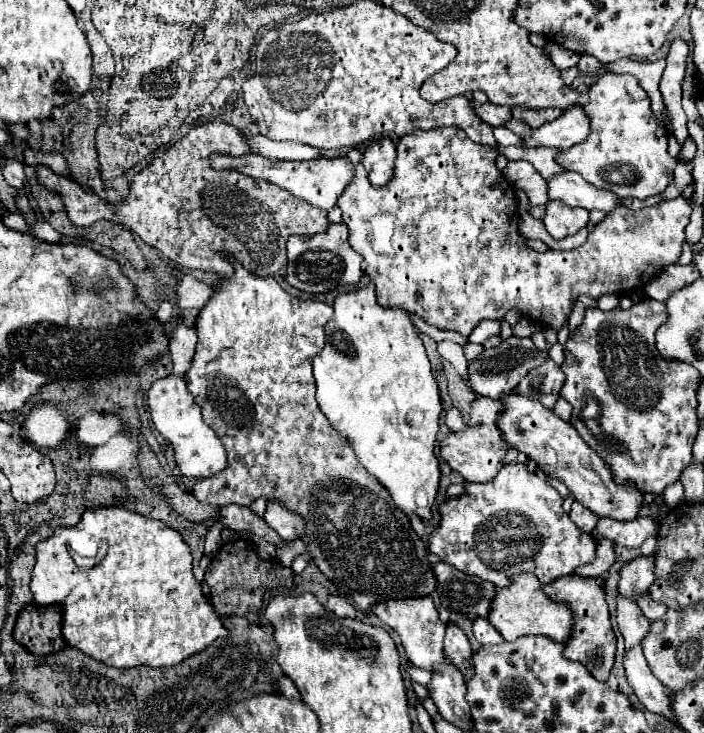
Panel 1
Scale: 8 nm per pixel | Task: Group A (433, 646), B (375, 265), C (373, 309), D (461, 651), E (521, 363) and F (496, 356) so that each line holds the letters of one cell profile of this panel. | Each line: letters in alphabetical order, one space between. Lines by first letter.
A
B
C
D
E F

